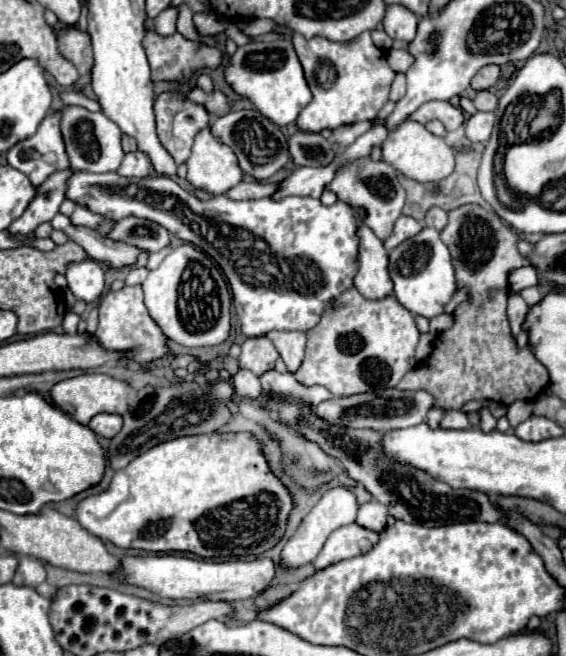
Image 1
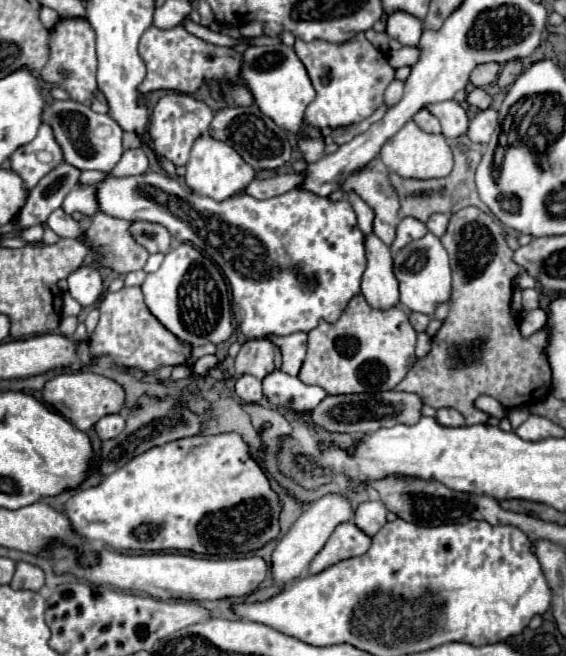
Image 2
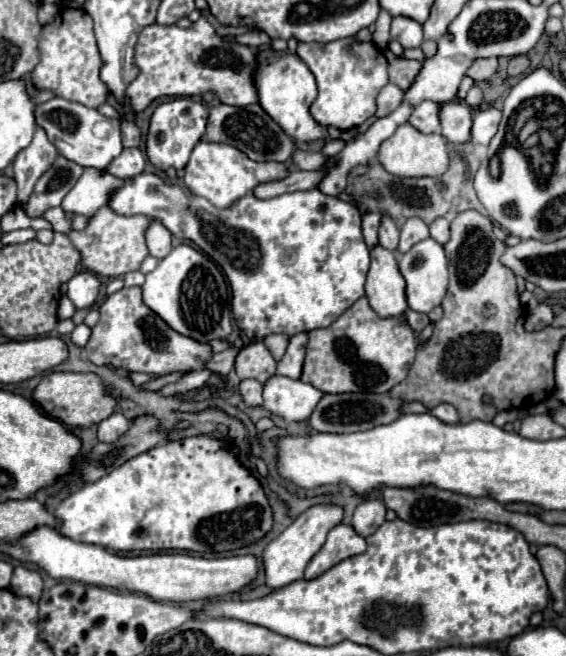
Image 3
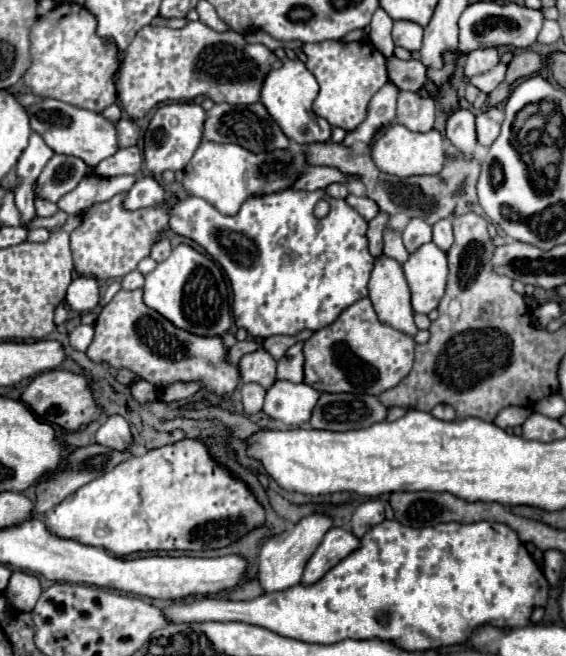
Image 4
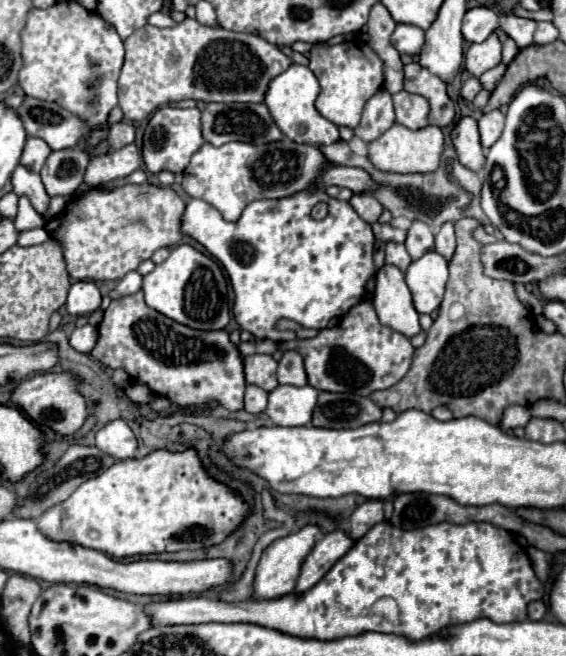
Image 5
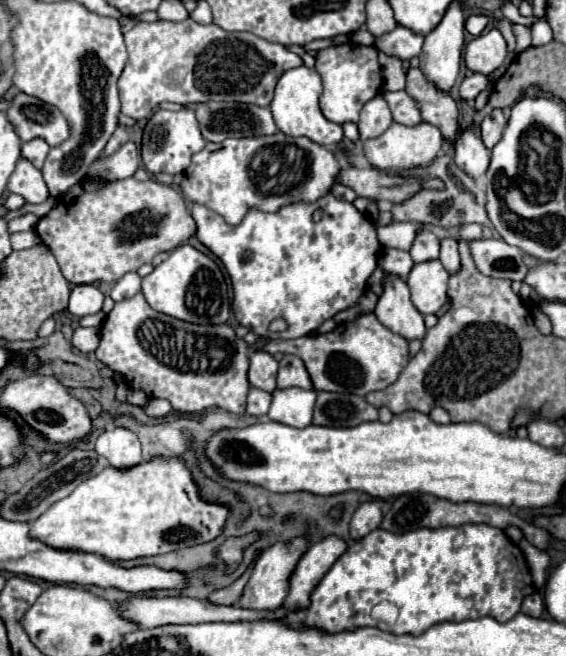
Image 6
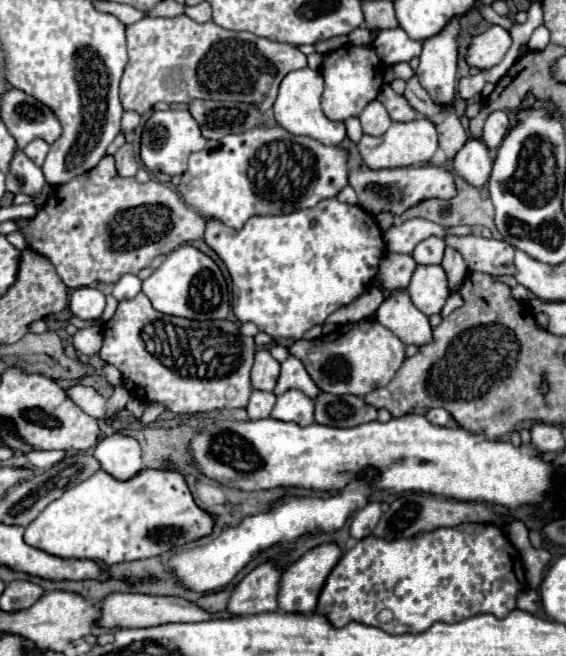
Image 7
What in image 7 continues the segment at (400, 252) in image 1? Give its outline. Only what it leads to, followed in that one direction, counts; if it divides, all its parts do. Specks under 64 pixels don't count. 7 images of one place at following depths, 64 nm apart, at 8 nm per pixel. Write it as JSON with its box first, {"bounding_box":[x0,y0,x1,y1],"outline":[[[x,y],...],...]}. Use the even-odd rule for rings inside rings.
{"bounding_box":[406,264,450,316],"outline":[[[440,264],[418,266],[406,290],[410,294],[412,304],[426,316],[440,314],[450,294],[448,280],[446,280],[446,292],[444,292],[444,268]]]}

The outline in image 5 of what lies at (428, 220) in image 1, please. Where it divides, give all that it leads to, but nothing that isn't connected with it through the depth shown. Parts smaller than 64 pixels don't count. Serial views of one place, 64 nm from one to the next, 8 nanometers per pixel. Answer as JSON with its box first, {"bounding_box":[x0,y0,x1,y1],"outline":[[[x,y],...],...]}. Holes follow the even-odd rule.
{"bounding_box":[436,222,456,260],"outline":[[[444,222],[438,230],[436,230],[436,252],[440,252],[446,260],[452,258],[454,248],[456,248],[456,238],[454,238],[454,226],[452,222]]]}

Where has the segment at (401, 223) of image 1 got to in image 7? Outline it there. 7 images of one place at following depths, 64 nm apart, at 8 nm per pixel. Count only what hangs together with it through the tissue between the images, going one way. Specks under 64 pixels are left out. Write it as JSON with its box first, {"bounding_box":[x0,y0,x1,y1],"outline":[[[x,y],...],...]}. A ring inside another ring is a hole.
{"bounding_box":[412,236,446,264],"outline":[[[430,236],[430,238],[422,240],[414,248],[412,256],[414,256],[414,260],[418,264],[440,264],[442,262],[442,254],[444,254],[444,246],[446,246],[444,240],[436,238],[436,236]]]}

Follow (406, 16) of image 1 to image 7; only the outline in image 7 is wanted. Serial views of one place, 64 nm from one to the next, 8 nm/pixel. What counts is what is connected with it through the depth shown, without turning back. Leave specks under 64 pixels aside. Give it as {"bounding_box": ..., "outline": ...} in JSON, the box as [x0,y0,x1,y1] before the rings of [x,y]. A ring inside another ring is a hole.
{"bounding_box":[372,26,422,64],"outline":[[[400,26],[394,30],[382,30],[376,34],[372,48],[384,64],[410,62],[414,56],[420,56],[422,42],[412,40]]]}

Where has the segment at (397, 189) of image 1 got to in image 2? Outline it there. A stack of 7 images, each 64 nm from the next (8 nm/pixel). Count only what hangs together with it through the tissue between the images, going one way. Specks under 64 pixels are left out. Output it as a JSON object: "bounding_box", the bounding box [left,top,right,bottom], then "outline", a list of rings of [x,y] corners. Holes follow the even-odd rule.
{"bounding_box":[342,166,400,246],"outline":[[[366,166],[358,168],[348,174],[348,180],[344,180],[342,192],[356,192],[374,210],[374,234],[390,246],[400,220],[400,198],[396,196],[396,188],[392,188],[388,174],[388,170],[374,170]]]}

